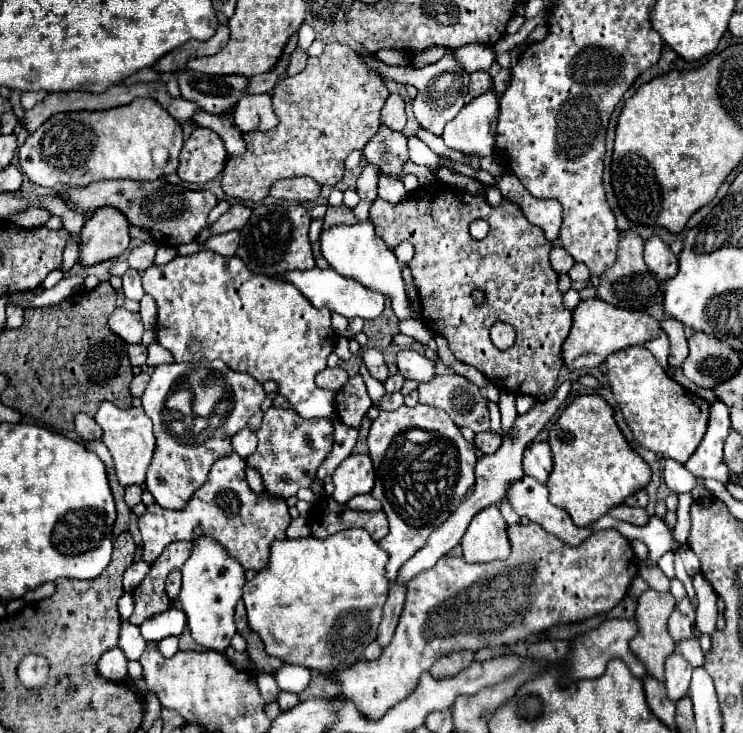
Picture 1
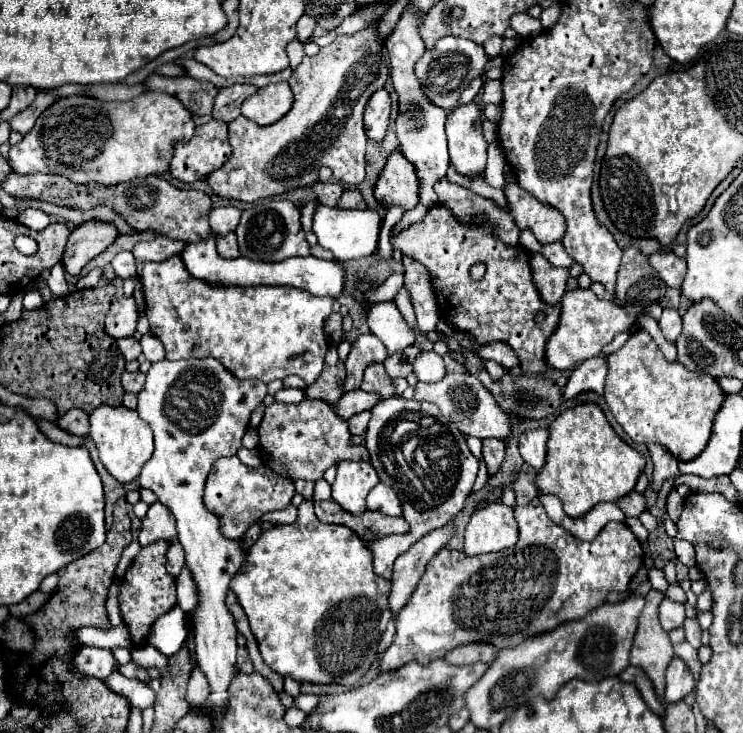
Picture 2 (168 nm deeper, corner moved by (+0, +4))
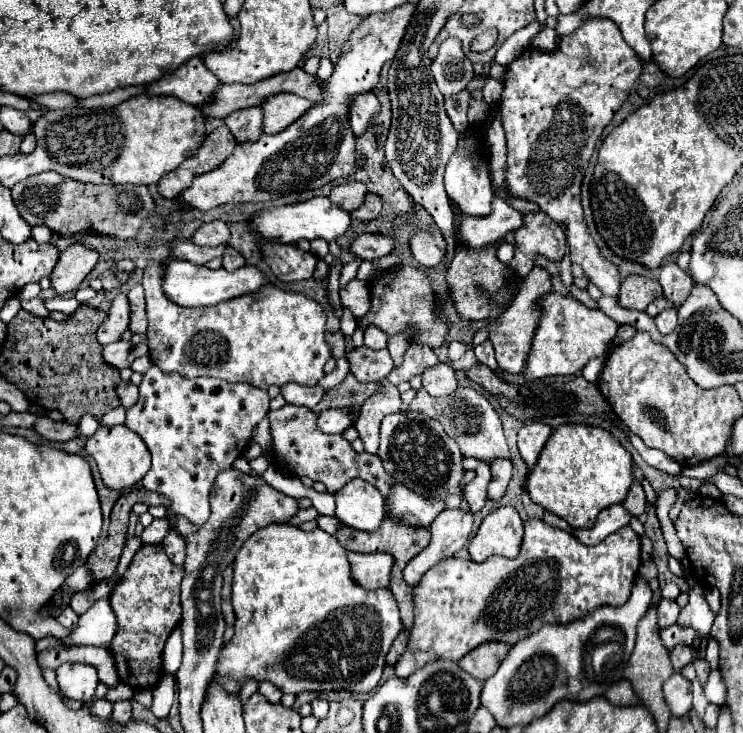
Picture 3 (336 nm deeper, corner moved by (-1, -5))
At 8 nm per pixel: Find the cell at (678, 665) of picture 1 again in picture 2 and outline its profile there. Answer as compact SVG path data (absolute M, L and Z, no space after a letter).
M673 657L673 661L667 667L667 685L665 685L665 701L677 703L691 695L695 689L695 677L685 665L683 659Z

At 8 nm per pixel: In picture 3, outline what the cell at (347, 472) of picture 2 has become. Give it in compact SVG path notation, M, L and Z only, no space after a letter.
M362 478L350 480L336 494L336 518L356 530L376 530L384 518L382 494Z

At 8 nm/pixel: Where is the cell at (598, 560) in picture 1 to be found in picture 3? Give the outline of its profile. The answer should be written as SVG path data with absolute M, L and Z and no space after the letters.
M534 518L524 522L524 542L514 560L490 556L480 564L460 558L438 562L414 588L414 624L408 646L394 664L396 674L400 678L410 676L418 668L424 668L428 662L436 662L440 658L456 662L476 646L492 640L514 646L526 636L538 632L544 624L568 624L584 618L600 606L622 606L630 596L632 582L636 580L640 568L642 550L638 540L640 538L634 534L634 530L624 526L606 536L606 540L602 540L598 546L586 546L580 544L572 534Z

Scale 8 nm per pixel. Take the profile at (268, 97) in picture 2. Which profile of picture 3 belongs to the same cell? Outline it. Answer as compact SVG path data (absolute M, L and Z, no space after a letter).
M276 94L266 98L260 108L264 114L264 132L266 134L278 134L278 130L284 130L290 126L296 118L300 118L308 108L312 106L310 100L294 94Z

